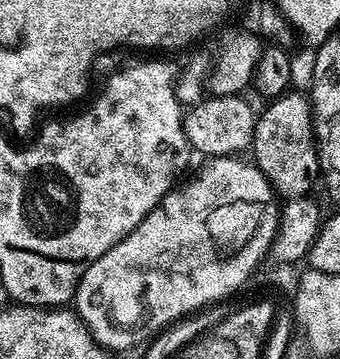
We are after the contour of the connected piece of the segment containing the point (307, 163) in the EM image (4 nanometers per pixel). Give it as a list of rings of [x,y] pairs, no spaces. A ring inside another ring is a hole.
[[[285,93],[279,99],[271,100],[265,106],[268,108],[257,114],[250,148],[251,162],[284,201],[311,196],[322,176],[322,155],[318,150],[317,136],[316,139],[312,136],[313,104],[307,98],[304,100],[302,96],[292,94]]]

